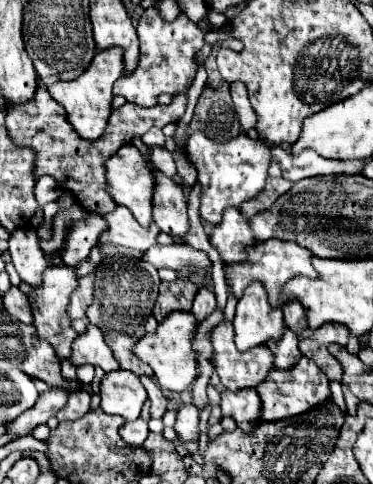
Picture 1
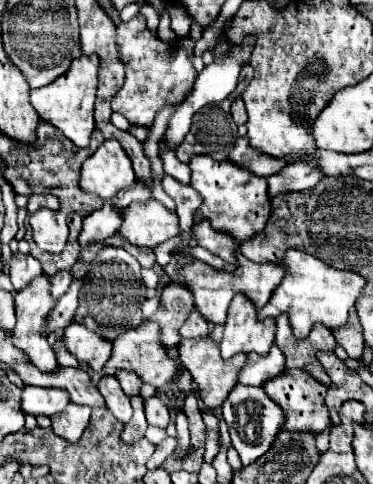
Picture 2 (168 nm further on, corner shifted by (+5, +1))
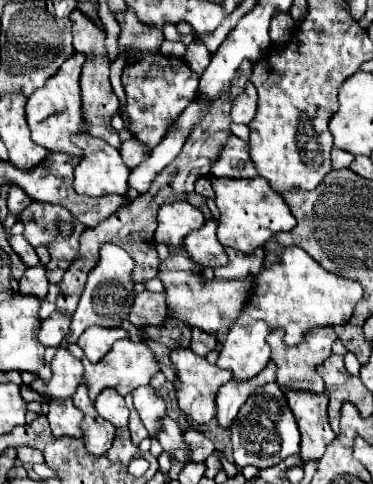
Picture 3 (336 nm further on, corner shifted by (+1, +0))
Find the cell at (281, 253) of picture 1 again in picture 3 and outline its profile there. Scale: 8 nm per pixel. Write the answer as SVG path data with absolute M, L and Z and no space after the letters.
M175 253L167 259L159 261L157 277L161 279L167 295L167 311L173 319L181 321L189 329L201 329L205 333L217 333L221 325L229 327L241 313L243 305L247 303L247 297L253 287L253 277L239 281L205 281L203 275L193 273L193 261L187 255Z

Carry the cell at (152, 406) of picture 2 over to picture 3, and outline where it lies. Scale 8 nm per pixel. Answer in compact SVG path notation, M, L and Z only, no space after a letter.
M165 417L165 427L161 429L161 435L157 435L157 441L161 443L163 451L179 461L179 463L189 463L191 461L191 455L189 455L189 447L185 445L183 441L183 433L179 429L179 425L171 419L171 417Z

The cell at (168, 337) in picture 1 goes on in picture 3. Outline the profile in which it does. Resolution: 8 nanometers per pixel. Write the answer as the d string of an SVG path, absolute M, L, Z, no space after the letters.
M119 339L101 361L91 363L91 361L83 359L83 365L85 365L83 377L85 377L85 385L89 389L91 401L95 401L103 389L115 389L119 395L127 395L141 385L149 385L149 379L159 371L155 355L147 347L147 343L145 341L131 341L131 339Z

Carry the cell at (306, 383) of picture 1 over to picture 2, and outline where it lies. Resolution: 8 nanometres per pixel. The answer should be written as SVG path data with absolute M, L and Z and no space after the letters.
M285 370L279 376L275 376L273 380L263 384L265 394L277 402L285 414L285 430L297 430L297 432L323 432L329 426L329 412L325 406L325 394L327 388L317 382L311 374L307 374L305 370Z

